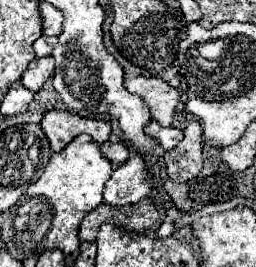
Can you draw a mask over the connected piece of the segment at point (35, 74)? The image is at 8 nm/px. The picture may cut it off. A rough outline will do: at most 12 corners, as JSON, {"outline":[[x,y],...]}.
{"outline":[[51,57],[33,59],[21,77],[37,93],[53,75]]}

